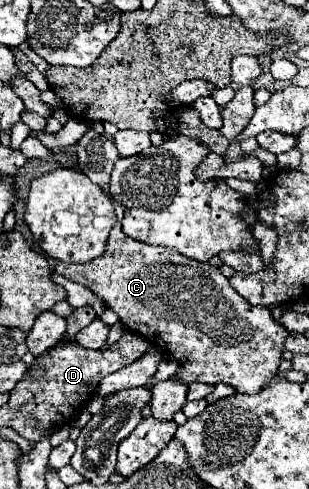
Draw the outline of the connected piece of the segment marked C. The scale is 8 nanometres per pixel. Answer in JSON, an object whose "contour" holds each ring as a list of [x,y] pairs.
{"contour":[[[117,223],[109,233],[103,257],[97,257],[95,261],[83,265],[57,263],[55,271],[79,285],[89,287],[97,297],[103,299],[109,309],[119,315],[119,321],[129,331],[145,335],[147,341],[161,349],[167,357],[177,359],[181,363],[181,371],[175,375],[175,379],[181,379],[187,385],[193,381],[211,385],[221,381],[233,385],[237,393],[257,393],[277,373],[287,331],[273,321],[267,307],[253,307],[243,297],[239,297],[219,267],[213,267],[207,261],[193,261],[175,249],[133,241],[121,231],[121,223]]]}

